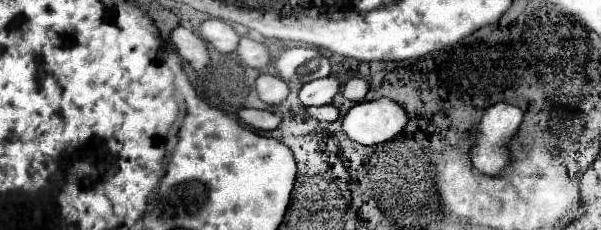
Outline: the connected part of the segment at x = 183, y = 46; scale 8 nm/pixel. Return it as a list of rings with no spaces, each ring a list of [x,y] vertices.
[[[188,28],[172,30],[172,42],[174,42],[180,58],[188,60],[194,70],[204,70],[208,66],[210,54],[208,54],[206,42],[200,36],[196,36],[192,30],[188,30]]]

